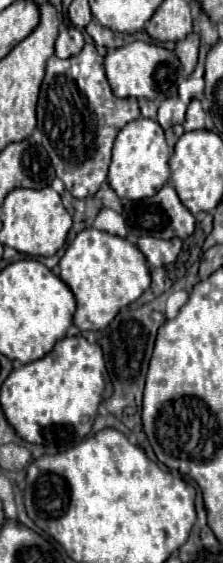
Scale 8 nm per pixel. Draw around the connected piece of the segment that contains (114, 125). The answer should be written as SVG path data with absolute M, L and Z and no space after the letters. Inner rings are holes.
M84 45L82 51L68 59L58 59L56 55L48 59L48 75L44 77L44 83L40 87L38 97L38 125L36 129L42 131L42 147L48 151L50 161L56 169L56 175L66 183L66 189L78 197L90 197L94 195L100 185L108 177L108 165L112 155L112 143L124 127L124 123L130 123L132 119L140 117L140 107L134 97L120 99L112 93L106 73L104 73L104 57L98 53L94 45Z

